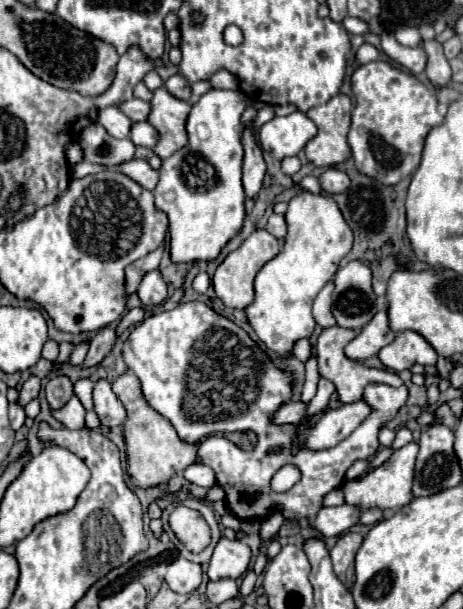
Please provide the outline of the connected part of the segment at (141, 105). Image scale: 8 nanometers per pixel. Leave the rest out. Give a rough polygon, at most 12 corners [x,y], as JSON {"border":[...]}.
{"border":[[132,98],[120,110],[134,122],[148,120],[152,106],[146,100]]}

